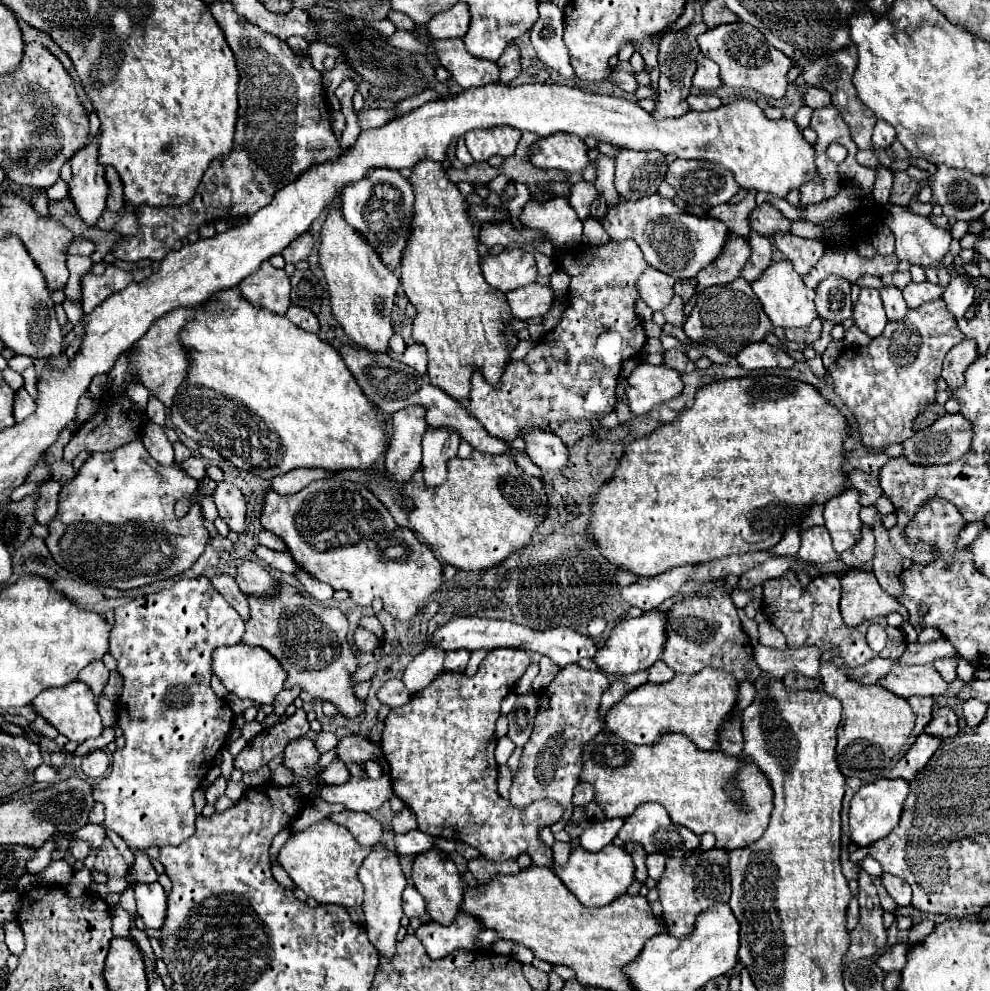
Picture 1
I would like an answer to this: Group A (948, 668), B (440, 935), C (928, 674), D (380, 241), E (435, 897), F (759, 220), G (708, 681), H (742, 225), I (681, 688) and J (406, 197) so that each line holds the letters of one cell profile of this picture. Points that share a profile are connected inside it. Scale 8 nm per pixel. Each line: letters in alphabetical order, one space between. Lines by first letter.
A
B
C
D J
E
F
G I
H

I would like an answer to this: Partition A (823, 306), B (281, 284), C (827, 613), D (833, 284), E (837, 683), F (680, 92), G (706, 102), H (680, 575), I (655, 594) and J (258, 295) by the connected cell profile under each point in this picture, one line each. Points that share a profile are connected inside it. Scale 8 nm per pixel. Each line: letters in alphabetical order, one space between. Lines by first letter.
A D
B J
C
E
F
G
H I

